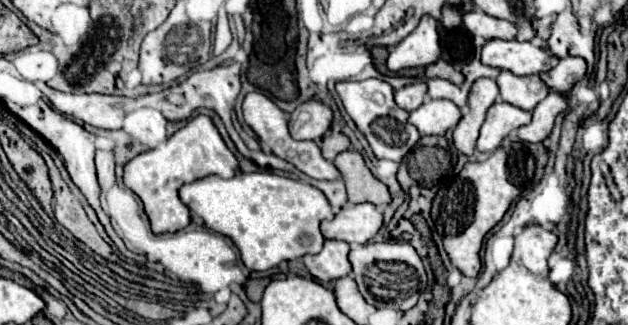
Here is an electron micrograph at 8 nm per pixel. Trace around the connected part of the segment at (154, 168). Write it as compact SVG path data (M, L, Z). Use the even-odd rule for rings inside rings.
M196 115L182 129L178 129L168 141L164 141L156 149L144 151L134 159L130 159L124 167L124 183L142 199L144 213L148 215L152 233L160 235L180 231L190 223L190 211L182 205L178 197L178 189L184 183L192 183L208 175L230 179L234 177L236 169L238 159L222 141L212 119L208 115Z

